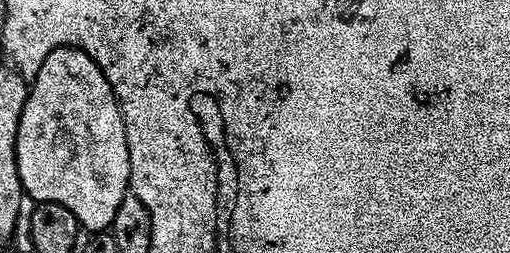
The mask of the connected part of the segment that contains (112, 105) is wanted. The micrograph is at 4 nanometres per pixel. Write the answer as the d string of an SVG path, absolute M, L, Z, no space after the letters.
M57 48L53 54L45 58L45 62L39 65L38 72L34 73L33 83L30 85L31 93L25 106L25 114L21 118L21 130L17 134L17 166L21 170L21 182L24 193L35 199L36 205L56 203L66 210L71 210L78 218L80 225L87 228L91 234L106 233L117 218L117 210L121 210L121 204L127 200L131 192L131 163L129 162L129 138L127 137L127 123L123 117L123 108L119 104L119 97L111 88L111 81L105 78L105 74L80 48Z

